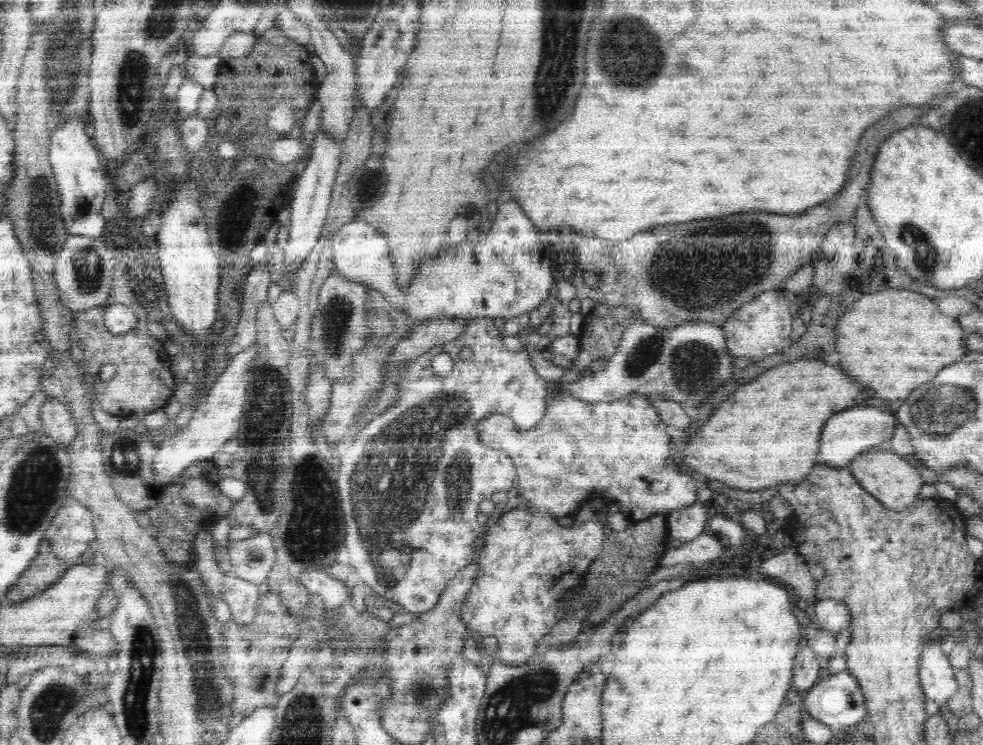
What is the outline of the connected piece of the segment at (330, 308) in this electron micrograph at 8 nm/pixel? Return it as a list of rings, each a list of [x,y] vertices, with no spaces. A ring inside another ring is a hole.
[[[334,270],[324,281],[318,295],[318,310],[310,328],[308,346],[311,357],[310,369],[322,367],[324,375],[332,381],[349,381],[353,375],[351,362],[353,356],[363,347],[370,332],[384,336],[394,330],[392,322],[384,314],[366,313],[367,287],[358,281],[346,280]],[[374,316],[374,318],[372,318]]]

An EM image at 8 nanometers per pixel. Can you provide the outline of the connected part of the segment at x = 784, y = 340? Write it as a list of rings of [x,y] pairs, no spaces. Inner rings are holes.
[[[769,289],[766,292],[746,302],[739,310],[730,316],[721,326],[726,335],[726,347],[733,356],[746,356],[751,361],[760,361],[765,356],[778,354],[790,344],[795,310],[785,302],[780,290]]]

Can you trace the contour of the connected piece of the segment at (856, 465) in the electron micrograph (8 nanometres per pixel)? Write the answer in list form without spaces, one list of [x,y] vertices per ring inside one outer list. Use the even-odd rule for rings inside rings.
[[[884,447],[868,450],[858,458],[854,458],[848,467],[858,484],[866,492],[869,492],[886,508],[898,512],[913,506],[919,496],[920,488],[925,484],[920,476],[920,471],[910,461],[892,453],[892,450],[884,450]]]

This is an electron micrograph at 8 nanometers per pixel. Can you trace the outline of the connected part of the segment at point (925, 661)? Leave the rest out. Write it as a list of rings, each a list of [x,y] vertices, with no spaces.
[[[934,638],[926,646],[919,663],[920,683],[922,684],[922,689],[927,700],[934,700],[940,706],[947,703],[958,688],[955,672],[956,670],[949,663],[949,658],[941,650],[940,639]]]

